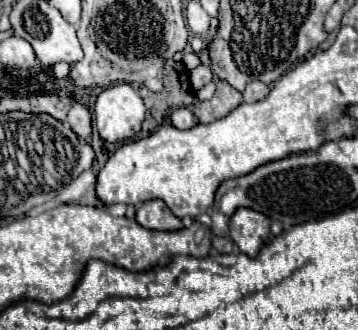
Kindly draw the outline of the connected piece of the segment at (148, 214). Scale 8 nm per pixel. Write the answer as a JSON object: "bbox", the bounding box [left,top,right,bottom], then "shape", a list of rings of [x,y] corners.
{"bbox":[136,200,182,230],"shape":[[[148,200],[136,210],[136,222],[150,230],[180,230],[182,220],[176,218],[162,200]]]}

